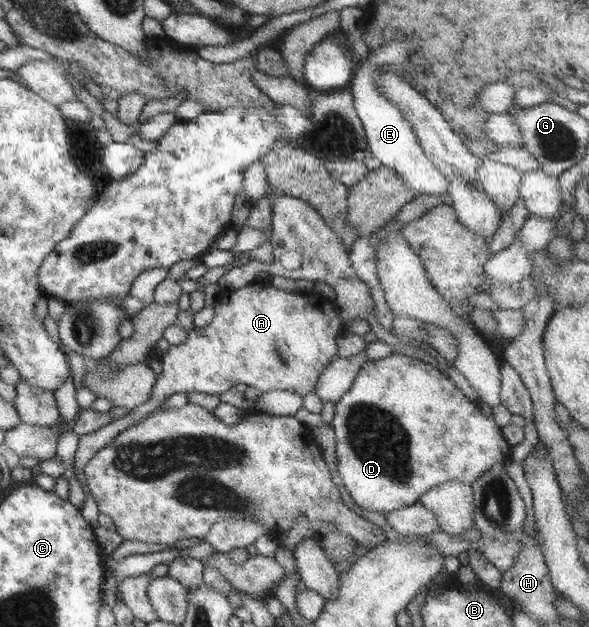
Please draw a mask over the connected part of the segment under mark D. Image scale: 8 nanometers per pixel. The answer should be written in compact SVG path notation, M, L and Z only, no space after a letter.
M394 353L384 359L365 360L360 373L354 379L352 388L335 403L335 416L331 421L331 426L335 431L335 453L342 484L360 507L370 512L378 512L379 514L390 513L390 511L396 511L396 509L402 509L410 504L415 504L419 501L419 497L424 495L429 489L448 481L463 481L471 485L482 474L494 467L495 463L510 460L511 457L511 446L504 439L501 428L494 420L490 420L485 414L482 414L480 408L466 395L462 394L462 391L456 387L446 373L425 363L424 360L418 360L404 354Z

